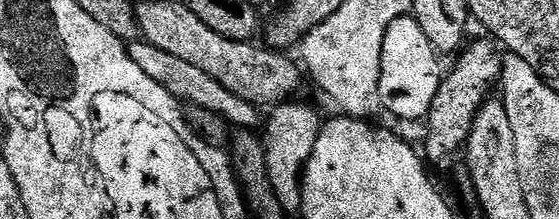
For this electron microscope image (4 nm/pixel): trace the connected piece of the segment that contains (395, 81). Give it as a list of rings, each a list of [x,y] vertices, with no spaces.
[[[414,16],[393,20],[393,24],[389,24],[389,32],[385,32],[385,44],[381,48],[379,87],[383,110],[407,122],[426,119],[441,81],[439,61],[440,55],[433,44],[429,44],[429,36],[421,32],[421,24]]]

